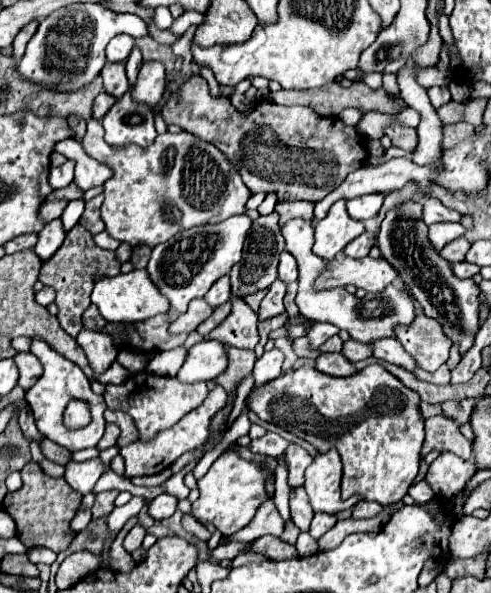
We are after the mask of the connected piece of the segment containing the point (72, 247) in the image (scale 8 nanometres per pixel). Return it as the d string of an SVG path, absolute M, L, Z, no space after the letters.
M77 224L65 238L63 246L57 250L57 254L42 265L39 272L38 280L45 284L45 286L51 286L57 290L57 308L59 308L59 322L61 322L61 328L69 334L69 336L77 336L79 330L81 330L81 316L83 312L89 308L91 300L91 290L93 290L93 274L105 274L105 276L115 276L121 272L121 264L115 256L115 252L109 252L109 250L103 250L99 248L95 242L93 242L93 236L91 232L87 232L81 224Z

